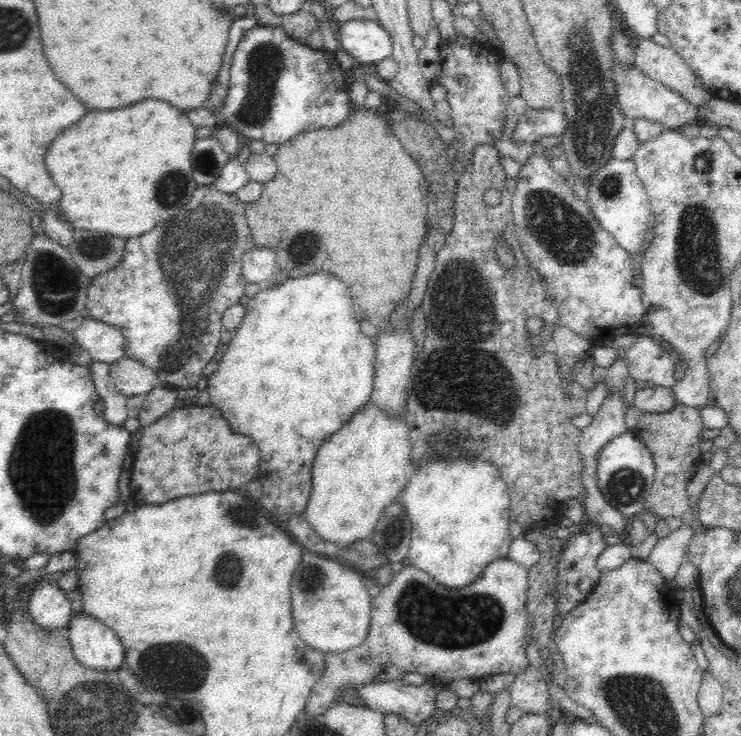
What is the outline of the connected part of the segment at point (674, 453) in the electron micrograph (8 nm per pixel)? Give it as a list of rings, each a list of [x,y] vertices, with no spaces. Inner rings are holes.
[[[678,404],[666,412],[644,412],[644,414],[633,431],[650,449],[654,457],[654,465],[656,465],[655,480],[645,505],[645,511],[652,513],[656,518],[678,518],[683,524],[691,525],[696,518],[696,512],[689,503],[686,490],[688,482],[702,463],[700,433],[704,425],[699,409]]]

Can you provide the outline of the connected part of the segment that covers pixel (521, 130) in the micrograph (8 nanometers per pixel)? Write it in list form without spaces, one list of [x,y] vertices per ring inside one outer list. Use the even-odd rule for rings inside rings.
[[[528,108],[524,118],[518,122],[514,130],[513,140],[518,142],[540,141],[544,136],[564,136],[568,128],[568,117],[564,112],[556,110],[532,110]]]

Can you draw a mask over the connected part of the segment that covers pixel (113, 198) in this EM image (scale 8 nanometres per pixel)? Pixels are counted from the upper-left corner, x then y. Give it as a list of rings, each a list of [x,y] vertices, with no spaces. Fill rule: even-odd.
[[[152,98],[140,100],[120,110],[92,110],[84,114],[84,118],[80,118],[76,124],[68,126],[68,130],[58,134],[58,138],[54,138],[52,146],[44,156],[48,174],[62,192],[60,210],[66,214],[64,219],[80,230],[108,232],[126,240],[130,236],[140,236],[148,232],[160,220],[164,222],[180,206],[188,204],[195,188],[199,186],[191,167],[194,130],[195,126],[184,111]],[[166,188],[168,196],[162,202],[156,190]]]

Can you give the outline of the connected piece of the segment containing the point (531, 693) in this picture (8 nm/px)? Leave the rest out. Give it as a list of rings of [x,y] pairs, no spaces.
[[[529,664],[522,672],[516,673],[507,690],[511,705],[523,712],[546,715],[546,712],[553,708],[546,677],[538,666]]]

